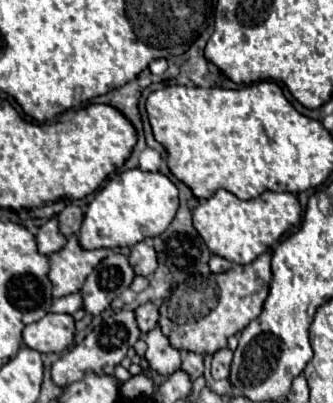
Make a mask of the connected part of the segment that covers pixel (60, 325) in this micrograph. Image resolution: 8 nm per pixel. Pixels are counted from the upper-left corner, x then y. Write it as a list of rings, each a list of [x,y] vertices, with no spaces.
[[[45,314],[39,322],[29,324],[23,330],[25,346],[47,354],[47,352],[63,352],[75,334],[75,320],[69,314]]]

